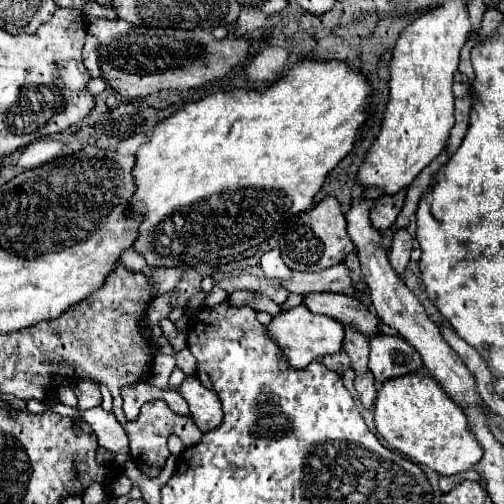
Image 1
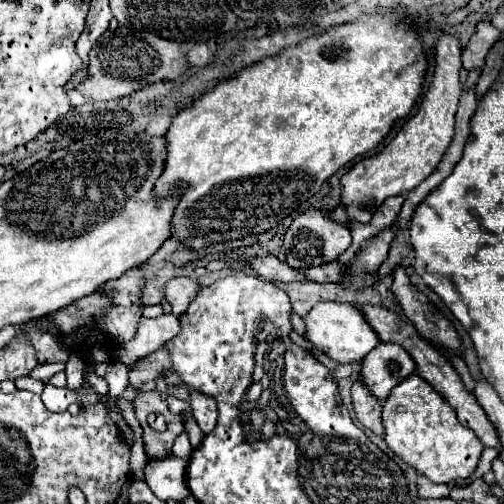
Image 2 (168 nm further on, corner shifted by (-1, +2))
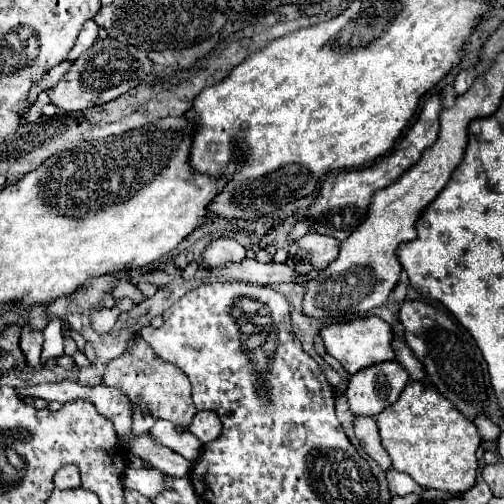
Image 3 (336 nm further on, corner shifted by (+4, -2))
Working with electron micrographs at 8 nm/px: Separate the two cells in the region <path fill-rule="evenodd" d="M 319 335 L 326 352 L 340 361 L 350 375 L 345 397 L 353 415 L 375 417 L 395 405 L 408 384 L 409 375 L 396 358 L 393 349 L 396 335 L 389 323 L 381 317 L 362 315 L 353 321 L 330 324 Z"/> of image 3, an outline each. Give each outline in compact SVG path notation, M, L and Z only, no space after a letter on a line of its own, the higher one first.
M362 315L353 319L353 321L330 324L321 330L319 335L323 339L326 352L340 361L344 370L350 376L372 365L378 365L386 361L397 361L393 349L393 341L395 341L396 335L393 327L382 320L381 317Z
M398 360L356 372L350 376L345 392L350 411L355 416L378 416L395 405L408 380L408 372Z

